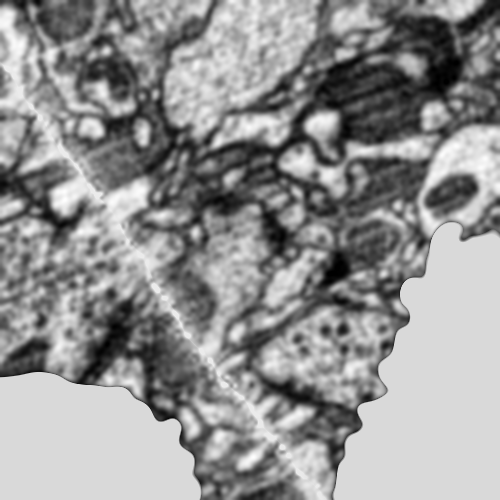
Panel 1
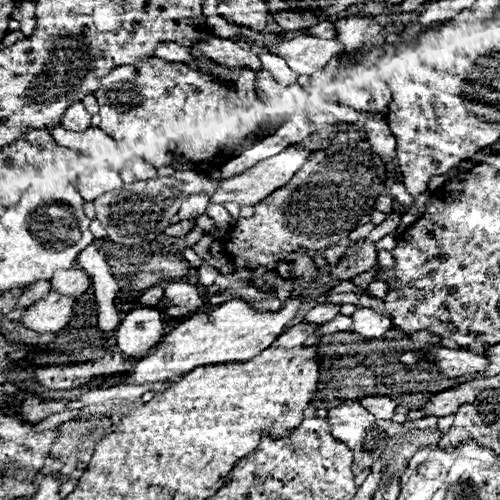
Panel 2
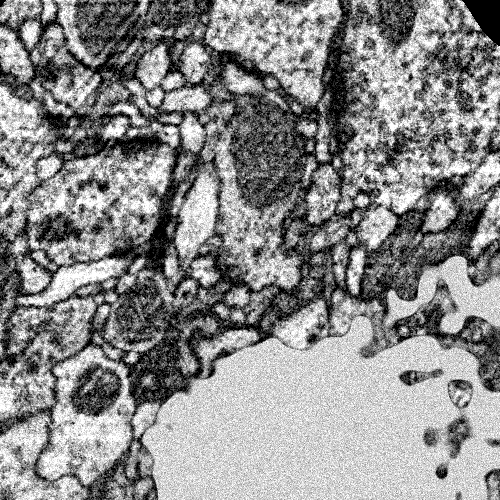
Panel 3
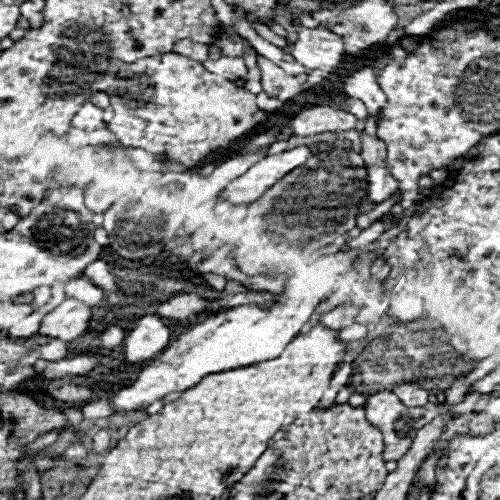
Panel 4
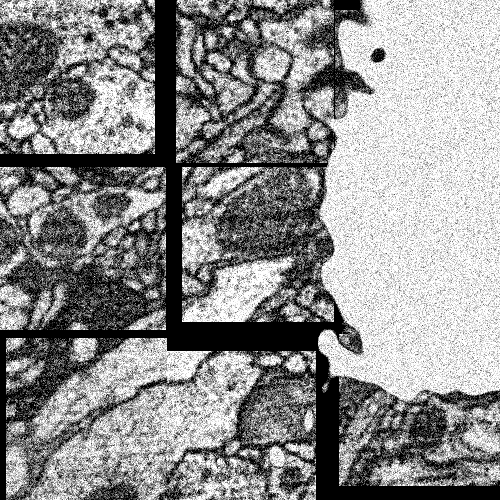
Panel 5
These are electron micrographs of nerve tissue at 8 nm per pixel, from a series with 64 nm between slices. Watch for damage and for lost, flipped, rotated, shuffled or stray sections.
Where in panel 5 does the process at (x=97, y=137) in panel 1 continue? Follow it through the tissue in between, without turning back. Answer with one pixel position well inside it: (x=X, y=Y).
(x=306, y=452)

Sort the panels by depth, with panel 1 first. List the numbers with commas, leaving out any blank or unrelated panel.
1, 3, 2, 4, 5

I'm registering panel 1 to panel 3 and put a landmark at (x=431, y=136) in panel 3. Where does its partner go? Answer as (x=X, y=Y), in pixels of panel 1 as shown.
(x=43, y=266)

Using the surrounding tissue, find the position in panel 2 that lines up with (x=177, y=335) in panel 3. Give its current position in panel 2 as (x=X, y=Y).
(x=148, y=251)

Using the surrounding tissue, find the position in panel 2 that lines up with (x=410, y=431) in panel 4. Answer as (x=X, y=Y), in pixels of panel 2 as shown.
(x=380, y=444)

